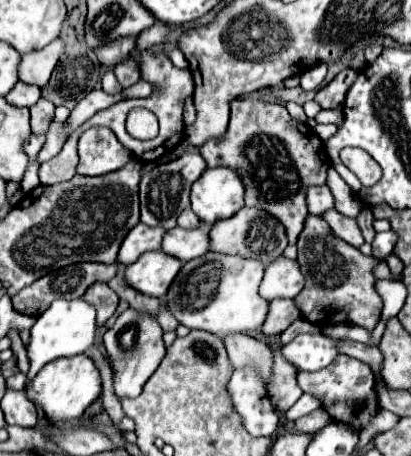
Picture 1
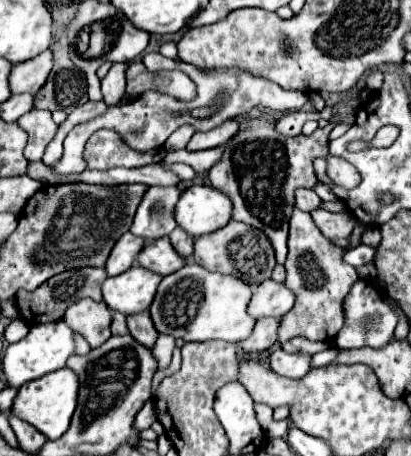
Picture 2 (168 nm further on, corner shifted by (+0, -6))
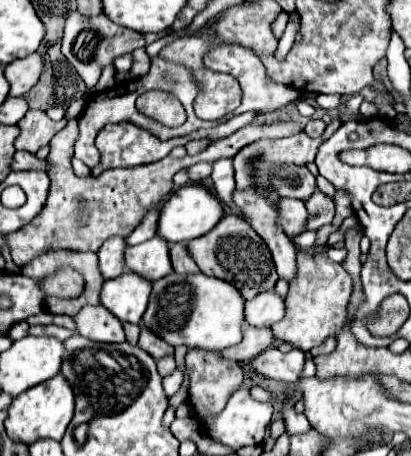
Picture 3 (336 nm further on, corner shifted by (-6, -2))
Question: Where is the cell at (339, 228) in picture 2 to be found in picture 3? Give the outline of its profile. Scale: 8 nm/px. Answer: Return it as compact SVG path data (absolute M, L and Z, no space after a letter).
M315 191L315 195L311 195L305 201L305 207L309 211L309 219L307 219L307 229L319 229L323 225L333 223L335 217L335 203L333 199L329 199L327 195L323 195L321 191Z

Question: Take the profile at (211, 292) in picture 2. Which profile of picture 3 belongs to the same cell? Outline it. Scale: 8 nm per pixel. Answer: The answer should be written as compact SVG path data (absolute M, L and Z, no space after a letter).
M205 273L175 275L153 283L149 307L143 315L145 327L165 339L169 345L187 345L189 349L201 347L207 351L223 351L237 345L245 327L245 299L239 289L223 279L209 277Z

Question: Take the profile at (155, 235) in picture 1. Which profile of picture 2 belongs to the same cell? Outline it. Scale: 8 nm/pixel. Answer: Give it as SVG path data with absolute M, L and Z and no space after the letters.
M121 235L121 239L113 245L107 261L105 261L105 271L109 277L115 277L119 273L125 273L131 269L133 259L137 257L137 251L141 251L143 239L137 239L135 235Z

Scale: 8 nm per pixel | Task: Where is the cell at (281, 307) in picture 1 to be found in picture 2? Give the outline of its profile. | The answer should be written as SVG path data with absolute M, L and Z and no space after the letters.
M259 319L253 327L253 333L239 343L243 353L261 353L269 349L277 341L277 327L279 319Z

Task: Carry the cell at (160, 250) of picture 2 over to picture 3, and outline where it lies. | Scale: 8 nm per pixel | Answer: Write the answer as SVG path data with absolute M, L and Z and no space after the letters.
M159 237L127 247L125 265L129 271L143 275L149 281L157 281L173 271L169 261L169 245L165 239Z

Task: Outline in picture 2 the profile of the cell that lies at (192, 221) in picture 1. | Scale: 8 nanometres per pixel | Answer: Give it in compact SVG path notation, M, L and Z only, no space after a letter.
M179 227L169 235L171 239L171 245L173 249L185 259L185 261L191 261L191 255L193 255L193 237L185 235L185 231L181 231Z

